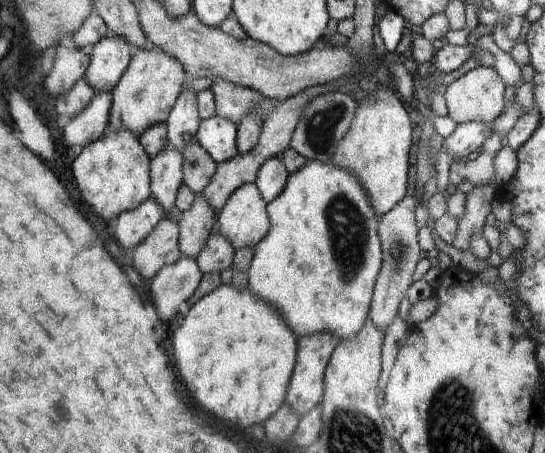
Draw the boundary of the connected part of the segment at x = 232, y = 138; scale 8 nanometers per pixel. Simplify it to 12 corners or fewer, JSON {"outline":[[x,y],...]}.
{"outline":[[214,115],[195,139],[218,165],[239,155],[238,128]]}

